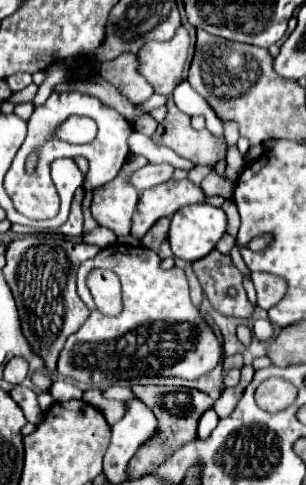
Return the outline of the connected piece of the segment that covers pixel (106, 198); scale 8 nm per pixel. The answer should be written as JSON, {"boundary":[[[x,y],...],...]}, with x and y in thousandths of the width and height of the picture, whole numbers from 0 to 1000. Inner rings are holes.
{"boundary":[[[428,320],[408,332],[408,344],[395,348],[395,361],[356,377],[343,377],[330,390],[304,394],[304,414],[297,414],[297,439],[310,456],[350,472],[363,472],[382,489],[422,485],[428,468],[428,447],[448,427],[454,398],[408,377],[408,369],[448,353],[448,344],[467,344],[480,336],[474,324]],[[350,443],[350,447],[324,447]]]}

